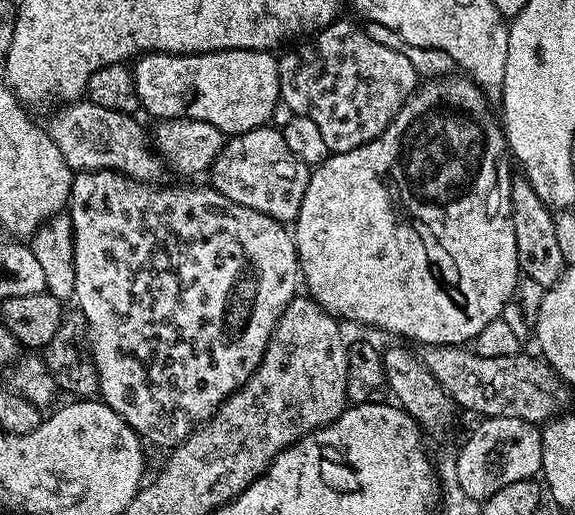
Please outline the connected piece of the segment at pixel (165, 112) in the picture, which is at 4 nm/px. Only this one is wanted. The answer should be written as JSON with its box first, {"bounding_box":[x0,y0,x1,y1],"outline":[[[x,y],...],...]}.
{"bounding_box":[132,50,280,136],"outline":[[[215,50],[209,54],[142,54],[135,59],[132,70],[134,82],[138,88],[138,98],[143,113],[153,114],[153,119],[189,118],[190,120],[202,120],[206,124],[214,124],[225,136],[245,134],[251,130],[257,130],[260,126],[267,126],[273,121],[272,113],[280,101],[280,64],[275,53],[266,50]]]}

